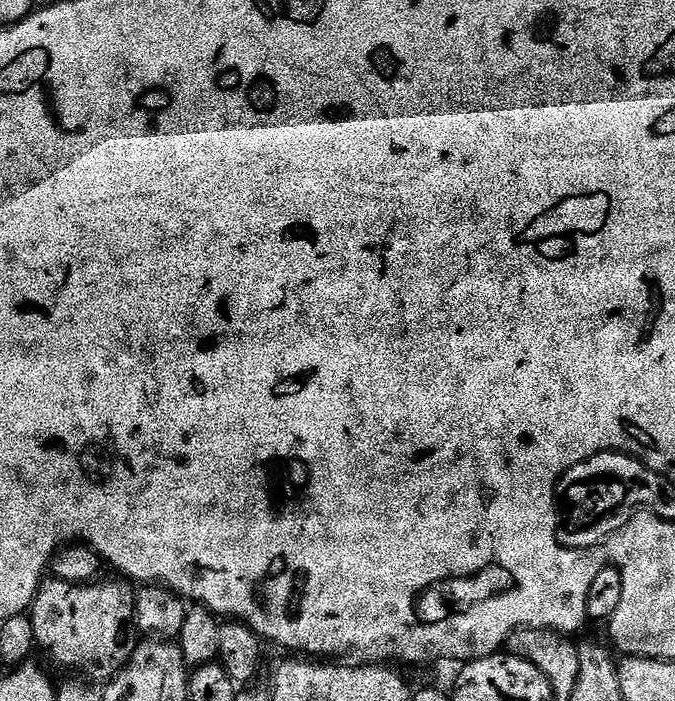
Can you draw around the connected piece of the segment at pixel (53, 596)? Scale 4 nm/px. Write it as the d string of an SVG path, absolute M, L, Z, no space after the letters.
M55 578L45 579L36 591L36 598L30 609L36 648L44 651L58 667L69 668L72 671L69 673L79 674L92 682L111 680L126 667L132 656L133 645L128 644L128 635L134 632L136 622L136 592L127 579L115 579L104 578L90 584L71 584Z

